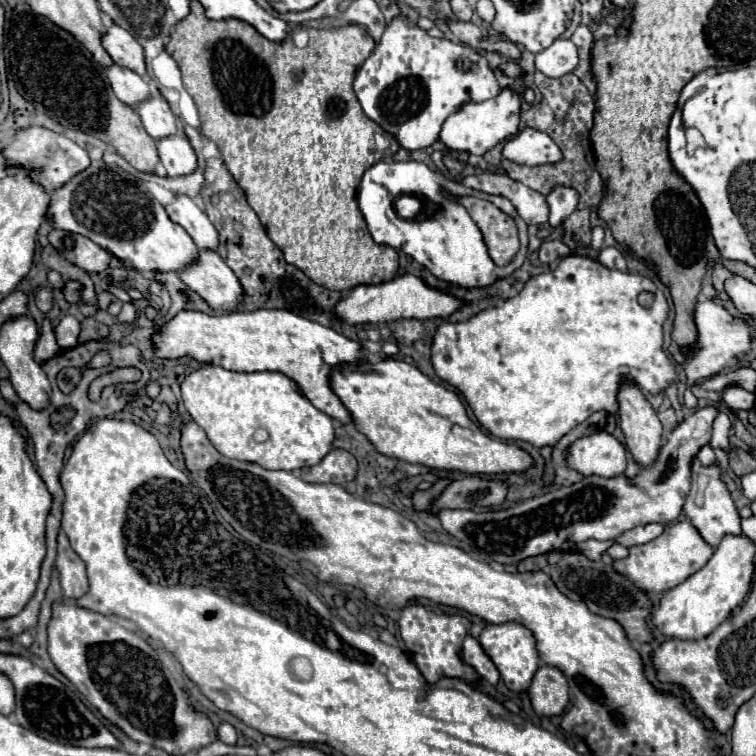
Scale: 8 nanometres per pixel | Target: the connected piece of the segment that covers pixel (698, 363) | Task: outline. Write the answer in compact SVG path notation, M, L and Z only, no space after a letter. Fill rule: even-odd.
M699 300L695 304L693 318L695 318L695 326L697 326L697 340L687 350L681 350L677 344L669 346L669 354L685 370L691 384L695 384L701 378L711 378L711 376L723 372L725 368L729 368L727 364L733 364L739 356L749 352L749 338L751 338L749 326L743 320L737 320L735 316L731 316L717 302Z

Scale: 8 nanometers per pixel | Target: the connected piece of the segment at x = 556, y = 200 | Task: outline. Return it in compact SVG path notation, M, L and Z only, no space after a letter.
M553 188L553 192L547 196L551 214L549 214L549 224L551 228L557 228L563 224L563 220L577 208L579 194L573 188Z

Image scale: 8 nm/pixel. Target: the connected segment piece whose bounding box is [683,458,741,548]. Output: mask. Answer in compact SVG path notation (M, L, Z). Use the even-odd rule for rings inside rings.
M695 458L693 460L693 480L691 480L691 492L687 496L687 502L683 506L687 518L691 520L691 524L699 530L701 538L709 544L709 546L717 546L721 542L723 536L727 534L733 534L733 536L739 536L741 534L741 518L739 518L739 512L729 496L729 490L727 486L723 484L721 476L719 476L719 466L717 464L711 464L711 466L701 466L699 460Z

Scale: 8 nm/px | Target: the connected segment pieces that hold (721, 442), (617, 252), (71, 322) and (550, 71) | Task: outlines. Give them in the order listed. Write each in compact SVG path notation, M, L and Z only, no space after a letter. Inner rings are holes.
M719 414L719 416L715 418L715 424L713 424L713 440L711 440L711 446L713 446L713 448L723 448L723 450L727 450L729 428L731 428L731 422L729 422L727 414Z
M616 246L603 248L603 250L599 252L599 258L597 258L597 260L599 260L603 266L607 266L607 268L615 268L615 270L621 270L621 272L629 272L627 260L625 260L625 255L621 252L620 248Z
M63 316L61 322L55 326L55 338L61 350L77 346L77 336L79 336L79 320L75 316Z
M557 38L547 50L537 54L535 66L551 78L565 76L577 66L577 48L571 40Z

